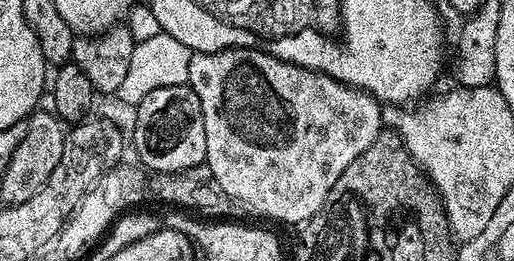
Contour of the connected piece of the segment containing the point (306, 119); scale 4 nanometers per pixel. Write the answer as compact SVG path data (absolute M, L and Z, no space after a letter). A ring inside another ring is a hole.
M257 46L233 47L216 53L191 54L188 65L188 86L200 97L200 109L204 113L204 137L206 138L206 162L205 166L212 169L212 177L220 181L220 189L228 193L235 201L242 204L243 208L255 211L266 219L275 219L278 223L305 224L324 205L332 185L340 181L340 173L364 153L383 134L384 126L381 121L383 104L375 99L369 91L363 91L361 87L352 87L349 83L342 83L333 79L325 71L311 69L309 66L301 67L298 63L289 63L286 59L277 59L266 51L257 51Z

